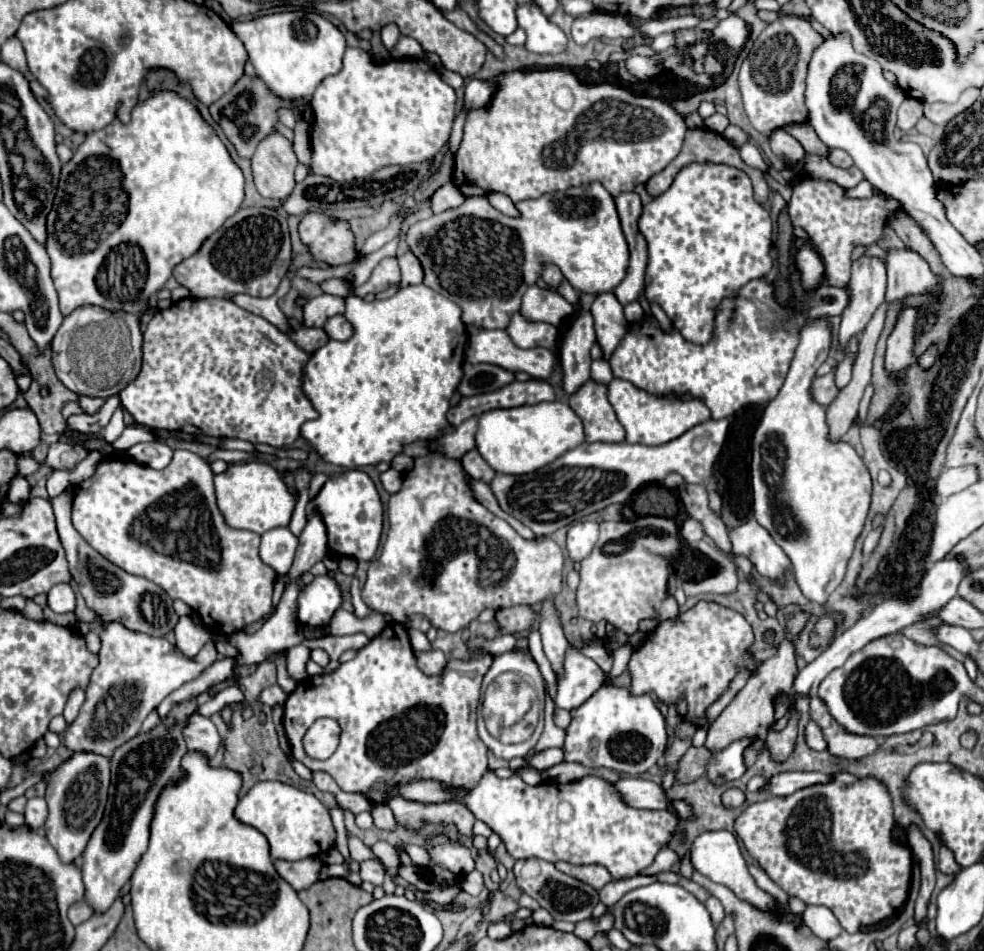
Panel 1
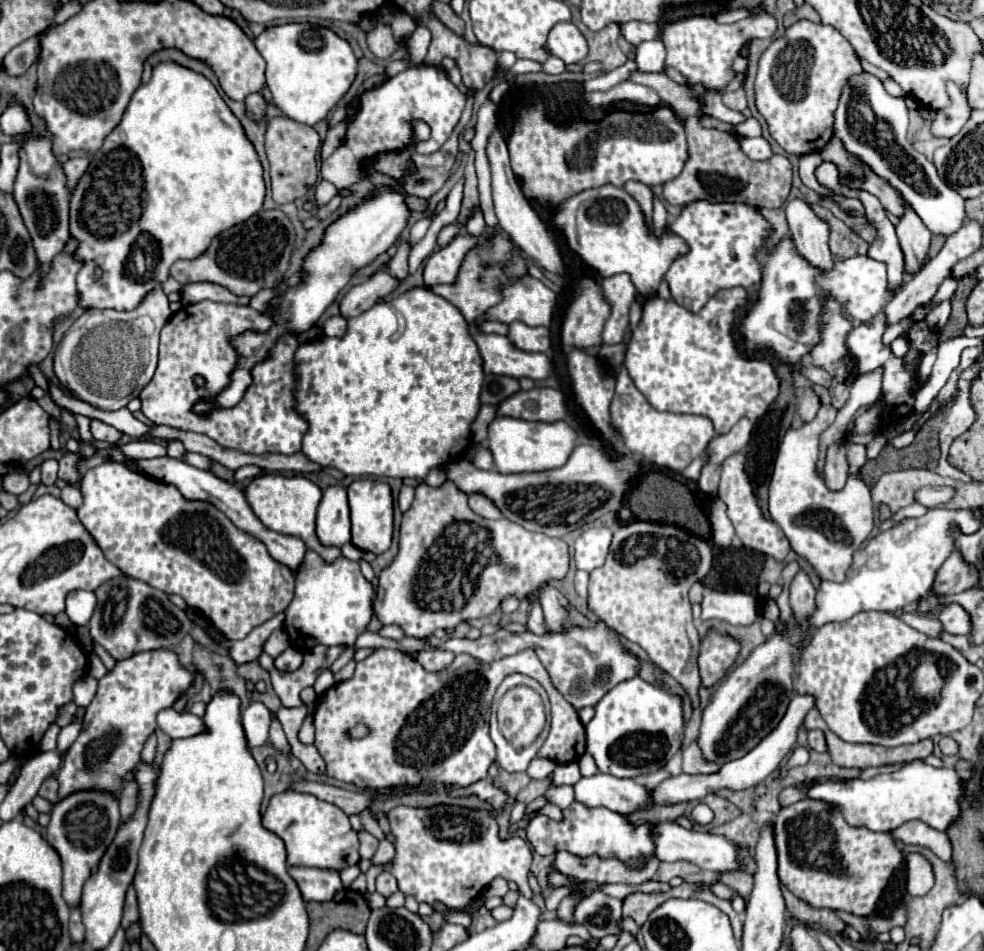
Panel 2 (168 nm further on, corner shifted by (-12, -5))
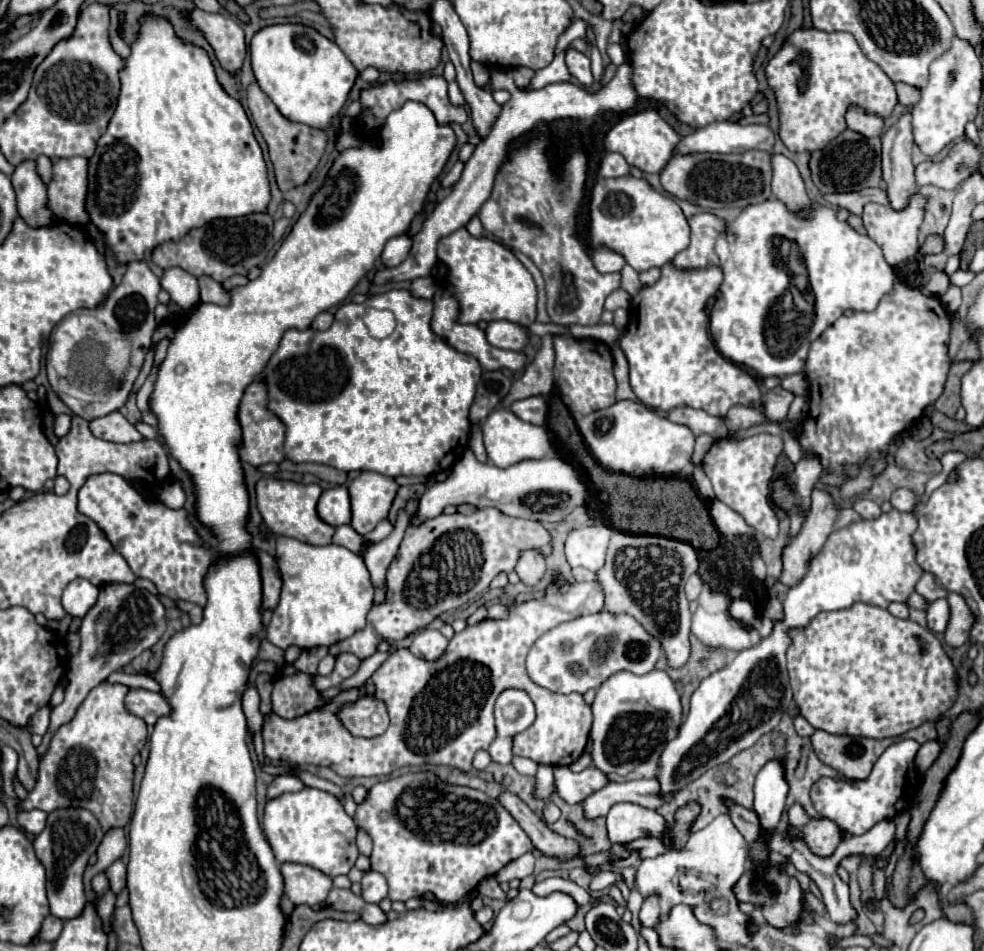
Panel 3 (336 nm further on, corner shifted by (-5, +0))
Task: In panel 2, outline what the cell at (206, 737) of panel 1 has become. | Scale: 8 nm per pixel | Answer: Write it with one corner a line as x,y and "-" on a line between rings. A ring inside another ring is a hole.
173,708
161,710
157,716
157,726
171,738
191,738
207,730
203,718
195,714
179,714

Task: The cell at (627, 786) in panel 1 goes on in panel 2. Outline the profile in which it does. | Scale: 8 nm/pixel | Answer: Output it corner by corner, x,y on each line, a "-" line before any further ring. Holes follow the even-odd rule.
595,774
575,784
575,800
585,806
605,806
613,812
633,814
653,808
653,792
633,778
615,778
611,774

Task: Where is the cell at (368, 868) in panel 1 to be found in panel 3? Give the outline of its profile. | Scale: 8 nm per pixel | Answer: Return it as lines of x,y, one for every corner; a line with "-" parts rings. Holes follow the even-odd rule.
376,871
364,873
360,885
362,885
362,893
360,895
368,903
380,903
388,895
388,883
386,883
386,879
380,873
376,873

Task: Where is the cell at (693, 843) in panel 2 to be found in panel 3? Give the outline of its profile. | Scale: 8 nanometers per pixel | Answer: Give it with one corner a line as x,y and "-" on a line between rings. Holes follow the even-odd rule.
616,803
606,815
608,837
612,843
630,843
640,837
652,837
668,829
664,817
656,811
634,805
634,803

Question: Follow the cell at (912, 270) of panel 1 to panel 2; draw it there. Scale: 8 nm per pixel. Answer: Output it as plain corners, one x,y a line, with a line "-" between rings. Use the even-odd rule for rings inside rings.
907,208
907,214
899,220
897,238
905,256
905,272
917,274
929,260
931,232
911,208

